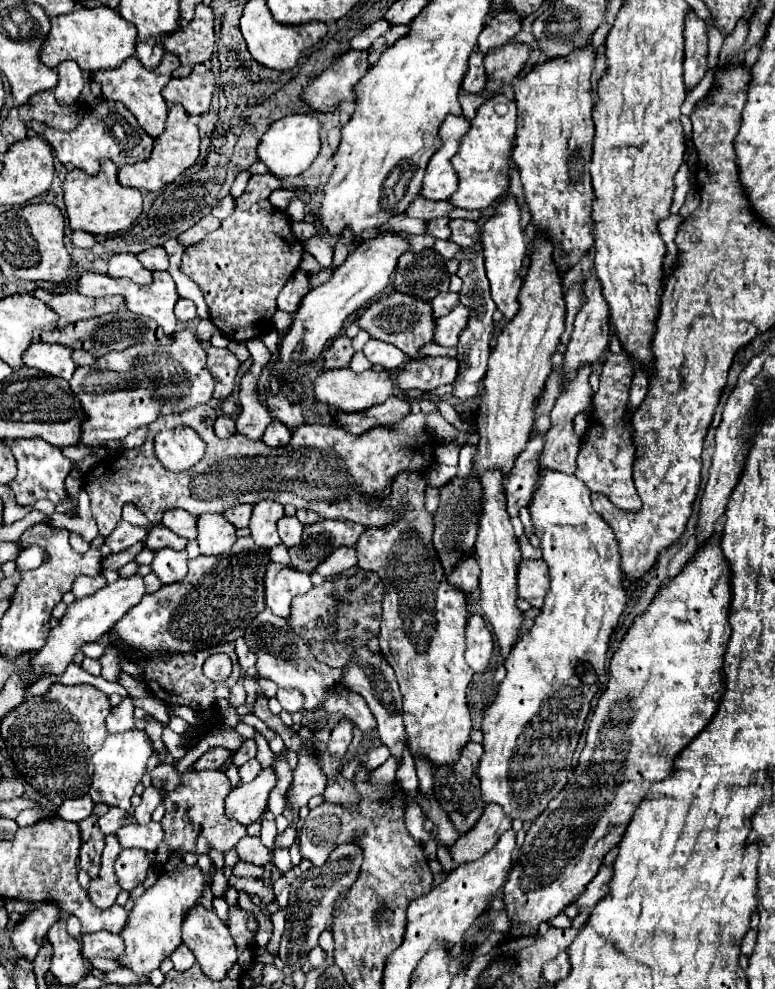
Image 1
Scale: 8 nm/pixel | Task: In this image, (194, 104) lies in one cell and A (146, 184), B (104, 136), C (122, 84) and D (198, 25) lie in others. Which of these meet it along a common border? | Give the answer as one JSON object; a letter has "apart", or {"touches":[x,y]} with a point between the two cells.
{"A":{"touches":[182,106]},"B":"apart","C":{"touches":[162,90]},"D":{"touches":[191,70]}}

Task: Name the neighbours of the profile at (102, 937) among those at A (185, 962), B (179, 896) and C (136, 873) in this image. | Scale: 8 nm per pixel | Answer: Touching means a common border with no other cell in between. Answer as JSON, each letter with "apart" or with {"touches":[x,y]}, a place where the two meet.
{"A":"apart","B":{"touches":[123,946]},"C":"apart"}

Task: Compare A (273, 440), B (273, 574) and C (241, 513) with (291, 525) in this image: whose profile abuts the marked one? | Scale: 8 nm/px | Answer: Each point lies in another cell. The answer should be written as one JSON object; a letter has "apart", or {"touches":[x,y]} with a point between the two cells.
{"A":"apart","B":"apart","C":"apart"}

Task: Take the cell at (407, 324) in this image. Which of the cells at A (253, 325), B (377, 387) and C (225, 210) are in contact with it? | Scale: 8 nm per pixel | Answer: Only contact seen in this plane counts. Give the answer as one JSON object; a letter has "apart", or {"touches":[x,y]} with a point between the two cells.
{"A":"apart","B":"apart","C":"apart"}

